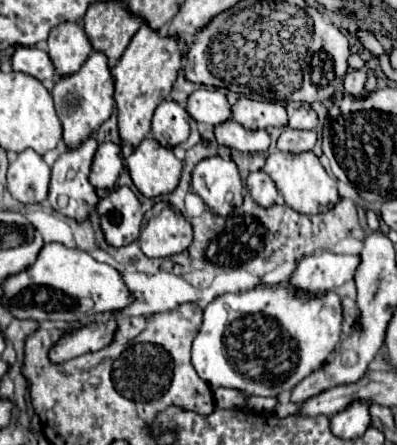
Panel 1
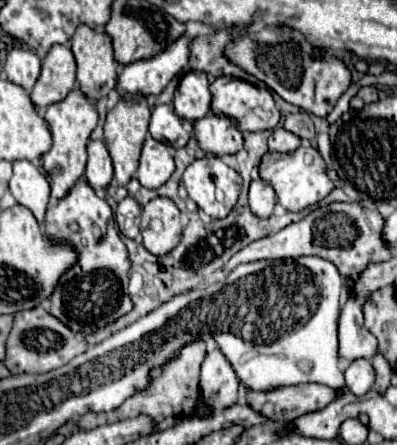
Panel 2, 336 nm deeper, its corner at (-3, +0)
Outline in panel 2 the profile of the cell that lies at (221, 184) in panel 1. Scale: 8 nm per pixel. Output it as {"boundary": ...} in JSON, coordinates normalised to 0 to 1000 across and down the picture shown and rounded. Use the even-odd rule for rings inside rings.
{"boundary":[[[554,353],[494,357],[463,384],[458,411],[474,443],[534,492],[564,492],[605,438],[610,398]]]}

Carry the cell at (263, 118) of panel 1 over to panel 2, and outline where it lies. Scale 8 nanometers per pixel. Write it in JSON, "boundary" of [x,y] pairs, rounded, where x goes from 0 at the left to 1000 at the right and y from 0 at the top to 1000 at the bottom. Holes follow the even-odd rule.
{"boundary":[[[554,173],[529,191],[529,204],[534,204],[534,249],[544,258],[579,263],[594,276],[594,285],[605,285],[605,294],[670,294],[690,290],[705,272],[705,249],[675,200],[650,200],[605,178],[579,178],[564,187],[564,178]]]}

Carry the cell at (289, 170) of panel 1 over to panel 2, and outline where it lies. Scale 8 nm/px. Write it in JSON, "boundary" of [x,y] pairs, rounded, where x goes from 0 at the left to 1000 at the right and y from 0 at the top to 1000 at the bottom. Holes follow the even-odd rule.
{"boundary":[[[751,330],[736,344],[670,344],[655,366],[655,398],[690,420],[700,456],[725,474],[761,474],[811,452],[841,425],[821,393],[821,371],[791,330]]]}

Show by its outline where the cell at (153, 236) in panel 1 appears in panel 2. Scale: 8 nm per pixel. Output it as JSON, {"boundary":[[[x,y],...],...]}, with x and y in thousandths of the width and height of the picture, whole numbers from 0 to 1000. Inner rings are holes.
{"boundary":[[[393,443],[358,465],[353,524],[363,555],[383,573],[418,573],[458,537],[458,488],[453,470],[433,447]]]}

